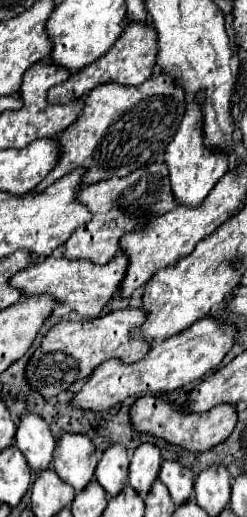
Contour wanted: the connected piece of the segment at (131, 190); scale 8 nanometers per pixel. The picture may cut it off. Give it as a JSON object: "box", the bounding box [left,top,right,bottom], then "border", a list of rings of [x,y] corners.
{"box":[63,165,177,265],"border":[[[145,165],[143,169],[137,169],[127,177],[113,177],[95,185],[87,185],[77,193],[77,201],[85,205],[93,217],[85,227],[73,231],[73,235],[65,243],[63,257],[71,261],[85,259],[99,265],[115,257],[115,253],[119,251],[119,237],[135,229],[145,229],[155,217],[169,213],[177,205],[169,187],[169,175],[165,165]]]}

